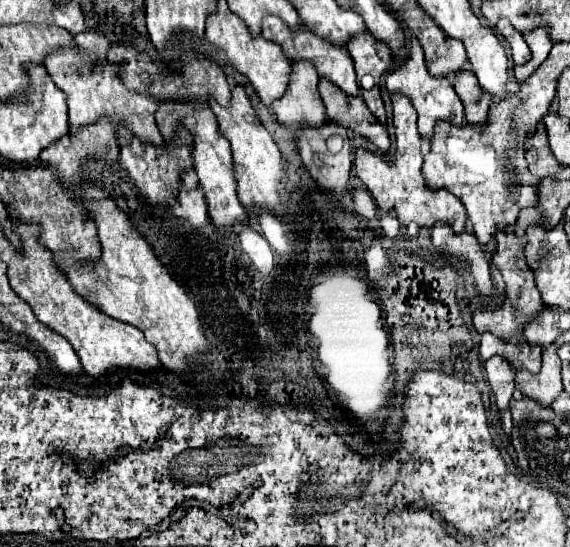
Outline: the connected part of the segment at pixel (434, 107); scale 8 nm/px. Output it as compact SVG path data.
M414 36L410 40L410 48L408 48L406 60L400 64L400 68L396 68L394 72L388 74L386 88L388 88L388 92L406 94L412 100L412 106L418 112L418 132L426 140L432 138L434 124L438 120L452 122L454 126L462 126L464 124L464 108L462 108L462 102L460 102L458 94L454 92L452 82L448 78L436 78L436 76L432 76L428 72L426 62L424 62L424 54L422 54L422 46L420 46L420 42Z

